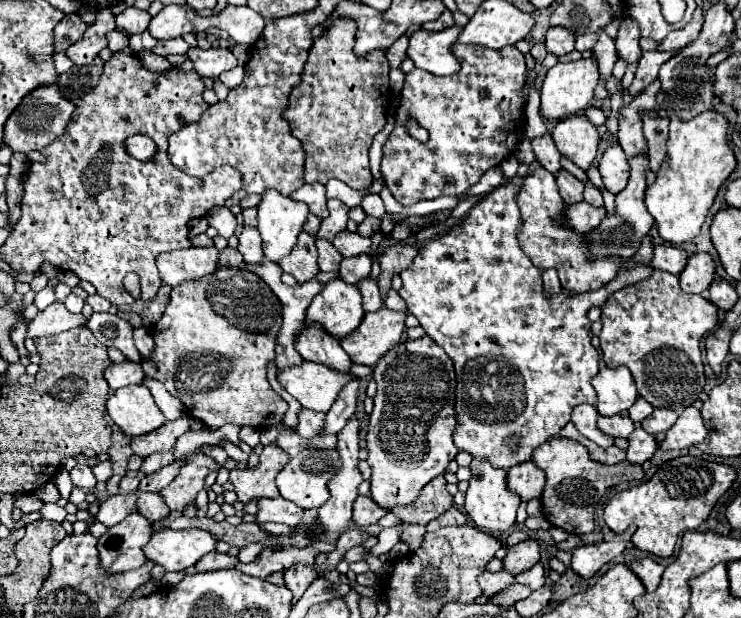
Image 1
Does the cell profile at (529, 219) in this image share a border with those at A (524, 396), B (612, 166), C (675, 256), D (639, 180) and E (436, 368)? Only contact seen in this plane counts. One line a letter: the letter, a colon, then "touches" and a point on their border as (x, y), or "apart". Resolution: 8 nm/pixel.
A: touches (518, 231)
B: apart
C: touches (652, 256)
D: touches (613, 255)
E: apart

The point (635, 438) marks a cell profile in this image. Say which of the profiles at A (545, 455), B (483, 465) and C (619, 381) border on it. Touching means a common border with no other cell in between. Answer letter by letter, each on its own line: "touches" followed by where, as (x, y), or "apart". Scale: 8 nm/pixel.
A: touches (633, 463)
B: apart
C: apart

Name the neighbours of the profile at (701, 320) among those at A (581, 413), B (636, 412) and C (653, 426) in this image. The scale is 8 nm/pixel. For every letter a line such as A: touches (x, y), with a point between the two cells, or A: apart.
A: apart
B: touches (647, 401)
C: touches (668, 408)

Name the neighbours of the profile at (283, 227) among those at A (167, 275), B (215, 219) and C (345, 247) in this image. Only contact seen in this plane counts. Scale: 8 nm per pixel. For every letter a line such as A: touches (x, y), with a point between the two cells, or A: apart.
A: apart
B: apart
C: apart

